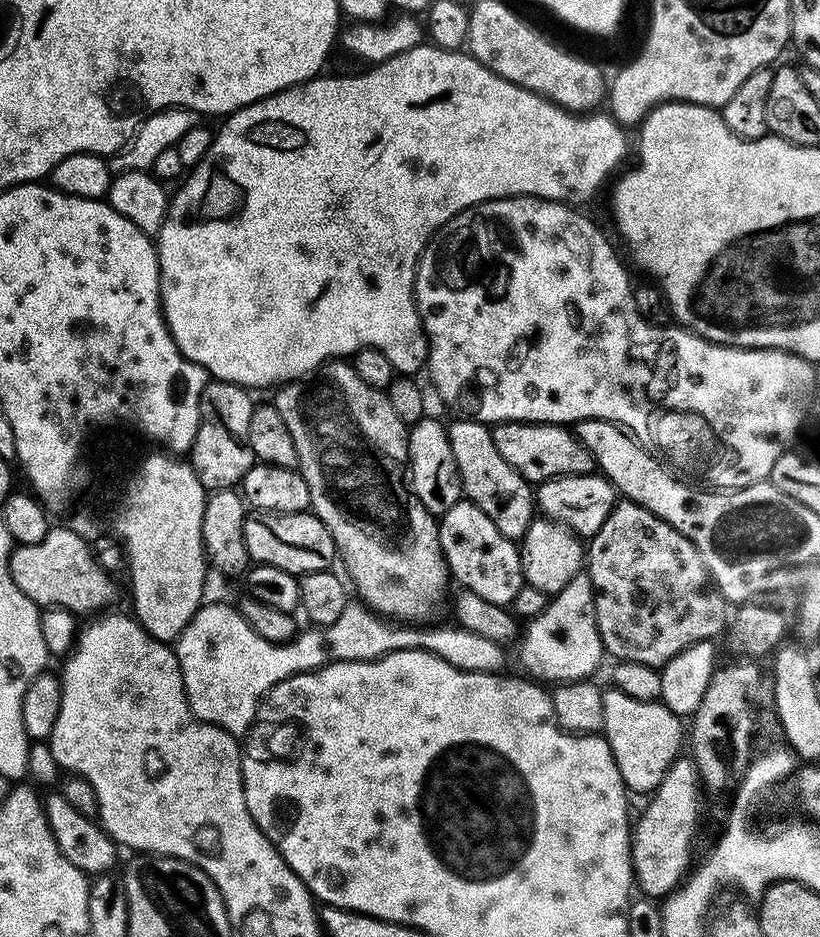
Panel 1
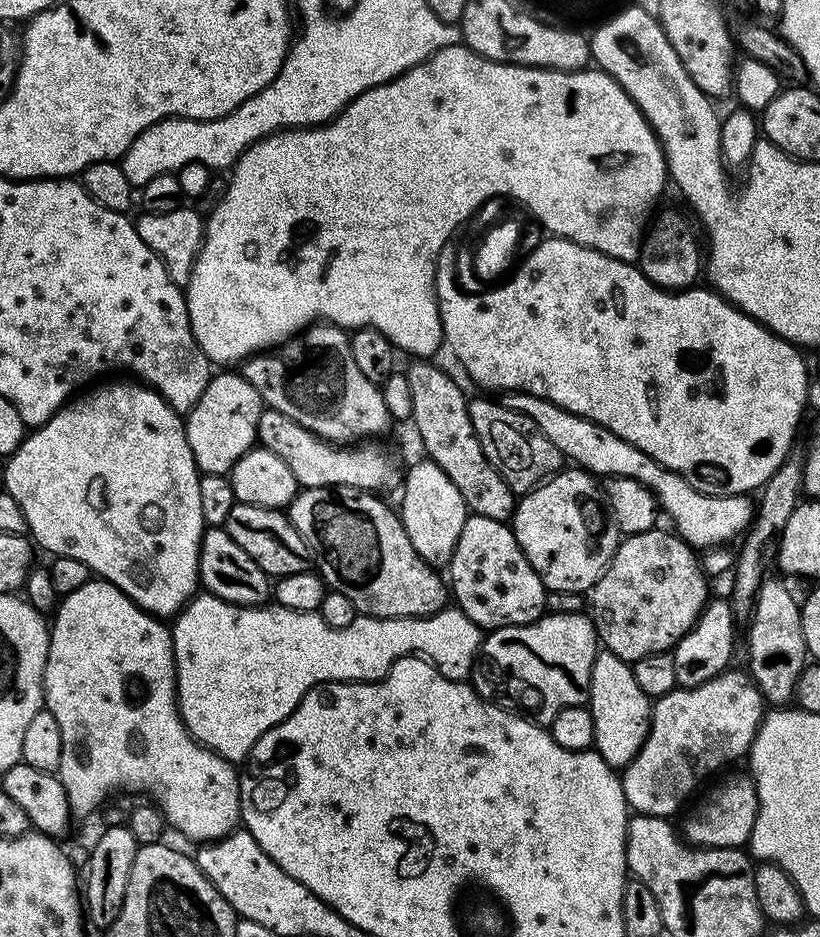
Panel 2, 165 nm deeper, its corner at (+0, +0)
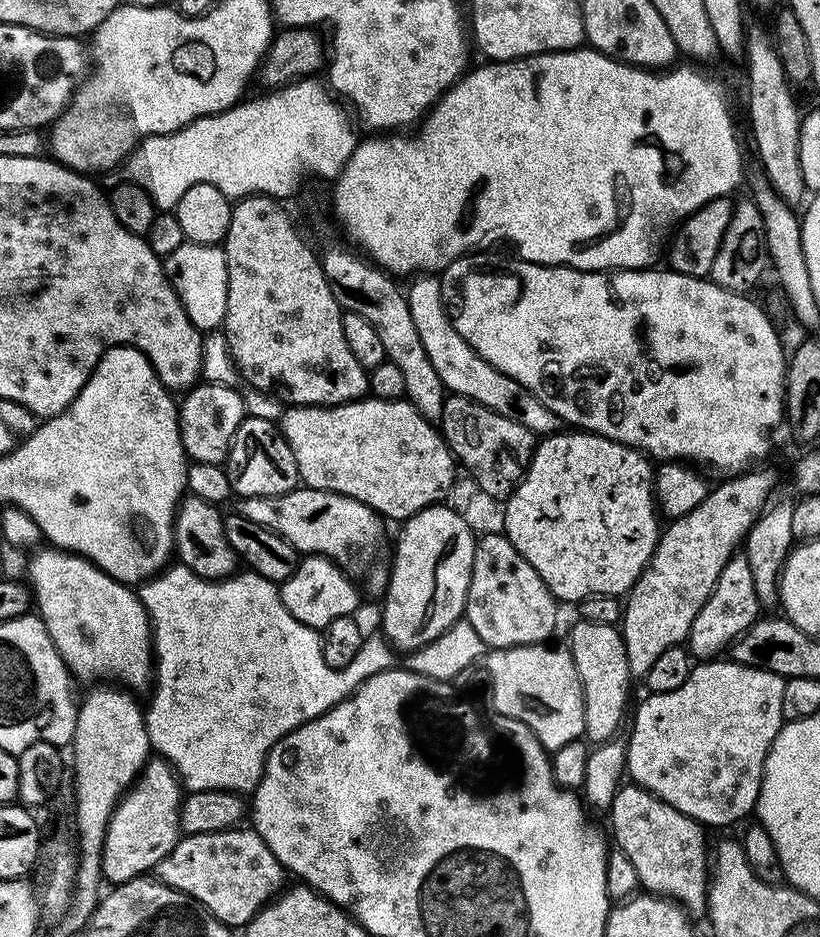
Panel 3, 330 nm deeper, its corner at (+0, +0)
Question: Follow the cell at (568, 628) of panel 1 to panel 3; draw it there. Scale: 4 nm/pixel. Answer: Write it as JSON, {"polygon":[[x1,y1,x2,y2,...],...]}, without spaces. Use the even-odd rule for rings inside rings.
{"polygon":[[551,643,527,644,513,648,493,648,483,657,482,665,488,671,490,690,502,714,522,721,536,735,538,742,549,753,584,736,584,691,576,657,567,647,551,648]]}

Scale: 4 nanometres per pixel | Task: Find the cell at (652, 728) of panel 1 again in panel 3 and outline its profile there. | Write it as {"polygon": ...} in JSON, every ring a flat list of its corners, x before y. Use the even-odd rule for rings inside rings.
{"polygon":[[580,620,572,628,570,651,576,657,584,691,584,736,593,745,604,744,617,735,615,732,619,730,624,711,628,708,628,691,634,683,623,634,617,626,598,626]]}

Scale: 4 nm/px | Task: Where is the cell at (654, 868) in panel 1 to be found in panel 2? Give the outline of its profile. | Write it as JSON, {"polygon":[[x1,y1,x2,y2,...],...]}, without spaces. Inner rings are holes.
{"polygon":[[751,775,728,776,692,813,688,816,688,821,682,828,683,839,689,845,698,848,744,848,752,839,754,822,758,818,758,794,756,793,756,783,752,781]]}

